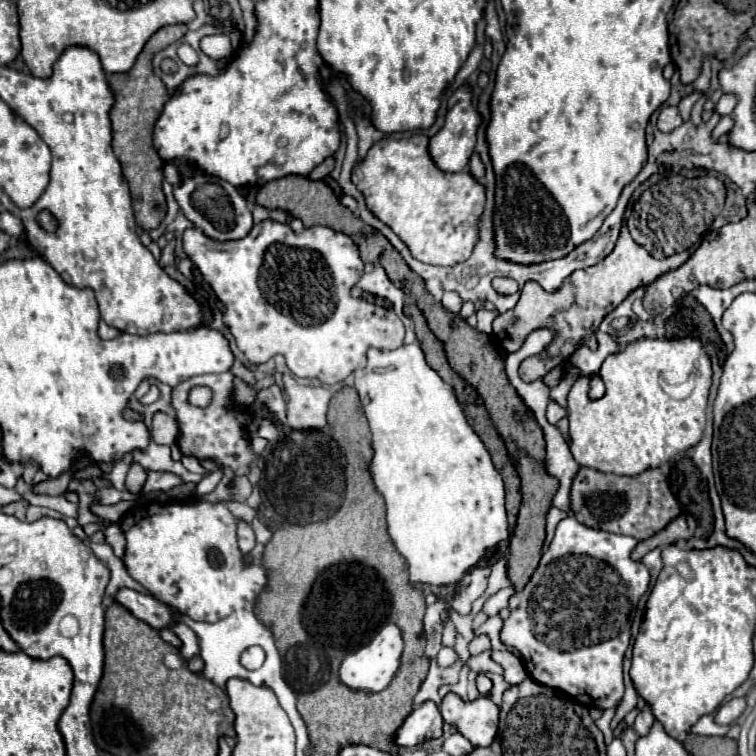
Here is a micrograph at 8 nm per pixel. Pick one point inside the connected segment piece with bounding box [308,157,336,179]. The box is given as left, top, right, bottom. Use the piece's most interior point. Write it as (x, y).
(323, 169)

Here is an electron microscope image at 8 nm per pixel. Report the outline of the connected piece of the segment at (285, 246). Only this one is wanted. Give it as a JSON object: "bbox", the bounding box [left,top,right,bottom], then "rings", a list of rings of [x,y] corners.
{"bbox":[184,219,404,385],"rings":[[[266,219],[256,223],[252,231],[238,241],[214,241],[192,227],[184,231],[184,251],[212,285],[218,299],[226,305],[228,313],[224,313],[224,323],[236,337],[240,351],[244,351],[254,365],[280,353],[286,357],[286,365],[296,377],[320,379],[322,383],[332,385],[344,381],[352,371],[366,365],[368,347],[396,349],[402,345],[404,325],[392,309],[350,295],[350,289],[364,273],[364,261],[360,259],[354,241],[344,233],[324,225],[306,227],[296,233],[288,223]]]}

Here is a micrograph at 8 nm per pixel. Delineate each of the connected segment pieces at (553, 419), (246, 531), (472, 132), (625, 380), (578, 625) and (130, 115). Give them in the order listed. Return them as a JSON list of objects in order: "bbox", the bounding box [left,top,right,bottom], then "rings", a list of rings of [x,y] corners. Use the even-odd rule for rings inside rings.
[{"bbox":[546,401,566,423],"rings":[[[552,401],[552,403],[548,405],[548,413],[546,413],[546,417],[548,417],[550,423],[558,423],[564,415],[566,415],[566,407],[558,405],[556,401]]]},{"bbox":[238,519,254,555],"rings":[[[238,519],[238,543],[240,543],[240,549],[244,555],[248,555],[254,547],[254,531],[242,519]]]},{"bbox":[430,85,482,173],"rings":[[[468,85],[458,87],[448,99],[448,115],[446,115],[444,127],[430,139],[430,155],[442,171],[456,173],[468,167],[470,155],[474,153],[474,147],[476,147],[476,133],[480,123],[482,123],[482,115],[472,105],[472,89]]]},{"bbox":[568,337,712,475],"rings":[[[642,337],[642,339],[636,339],[632,343],[628,343],[622,351],[616,351],[612,355],[608,355],[598,371],[600,379],[604,381],[606,385],[606,393],[604,397],[600,399],[590,399],[588,393],[590,393],[590,377],[578,377],[576,383],[572,385],[570,389],[570,395],[568,395],[568,419],[570,419],[570,453],[572,457],[578,461],[578,465],[582,467],[590,467],[590,469],[598,469],[598,471],[604,471],[604,473],[616,473],[616,475],[638,475],[646,469],[652,469],[652,467],[660,467],[662,463],[670,461],[674,455],[680,455],[684,453],[688,447],[696,445],[700,439],[702,439],[702,433],[704,433],[704,425],[706,425],[706,401],[708,401],[708,391],[710,391],[710,385],[712,385],[712,361],[708,357],[708,353],[704,351],[704,343],[698,339],[698,337],[680,337],[680,339],[650,339],[650,337]],[[688,382],[692,384],[692,391],[686,396],[673,396],[668,395],[672,393],[672,386],[683,384]]]},{"bbox":[502,515,650,707],"rings":[[[568,515],[558,523],[556,535],[528,585],[510,597],[510,617],[504,621],[502,641],[520,651],[524,667],[534,681],[572,695],[584,707],[616,707],[624,695],[622,659],[630,645],[634,603],[650,585],[650,573],[644,563],[630,557],[636,543],[634,537],[590,529],[578,523],[574,515]]]},{"bbox":[108,25,188,229],"rings":[[[168,25],[158,29],[148,43],[144,45],[142,53],[138,55],[134,67],[126,73],[114,73],[108,77],[112,95],[114,95],[114,105],[110,109],[110,119],[112,119],[112,149],[122,165],[122,173],[130,185],[132,193],[132,203],[134,203],[134,213],[136,213],[136,223],[142,229],[154,229],[160,225],[160,221],[166,215],[166,199],[162,193],[162,181],[164,181],[164,161],[158,155],[158,151],[152,145],[152,129],[154,123],[164,107],[164,103],[170,99],[166,85],[158,75],[152,71],[152,57],[154,53],[166,49],[174,41],[182,39],[184,33],[188,31],[186,25]]]}]

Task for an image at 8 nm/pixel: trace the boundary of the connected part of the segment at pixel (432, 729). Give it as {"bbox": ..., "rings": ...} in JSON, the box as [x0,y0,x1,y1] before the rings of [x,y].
{"bbox":[396,701,442,747],"rings":[[[426,701],[422,707],[414,709],[404,725],[396,731],[396,743],[400,747],[416,747],[426,739],[442,735],[442,715],[432,701]]]}

